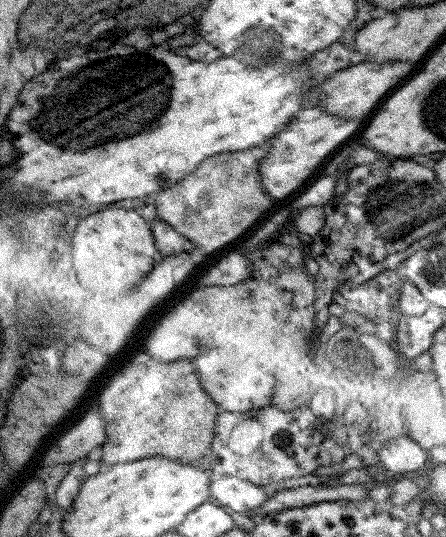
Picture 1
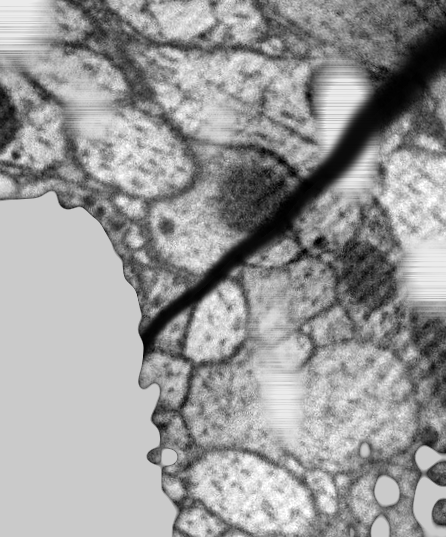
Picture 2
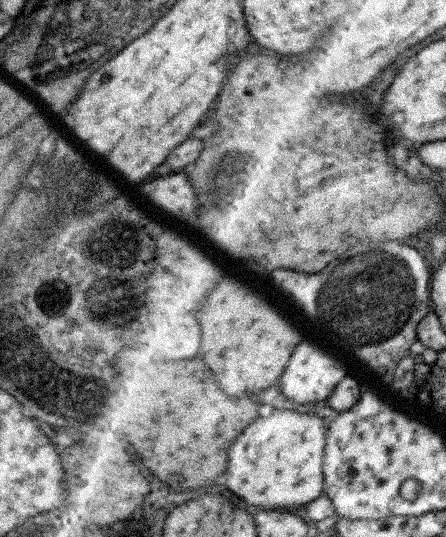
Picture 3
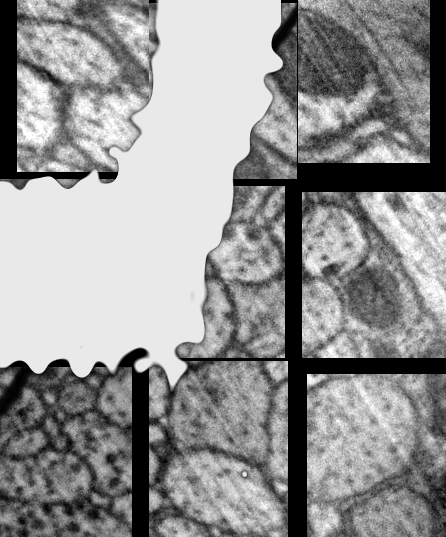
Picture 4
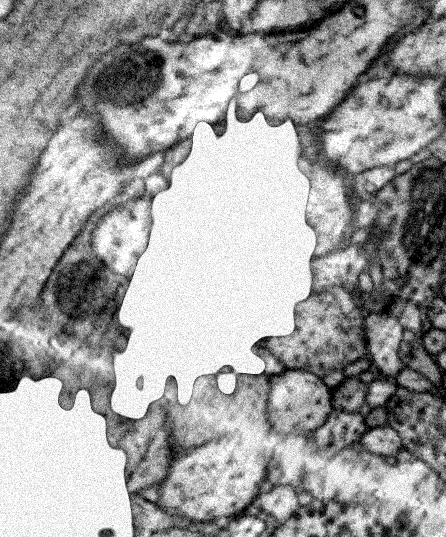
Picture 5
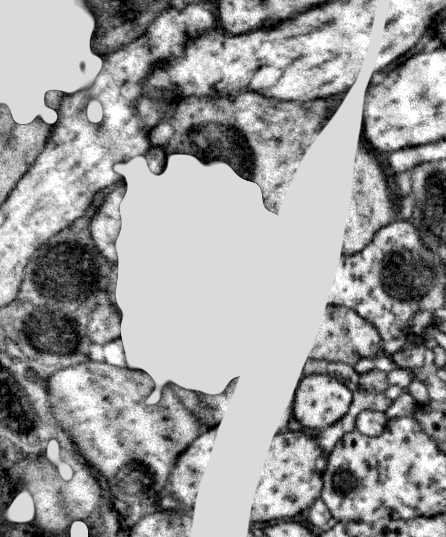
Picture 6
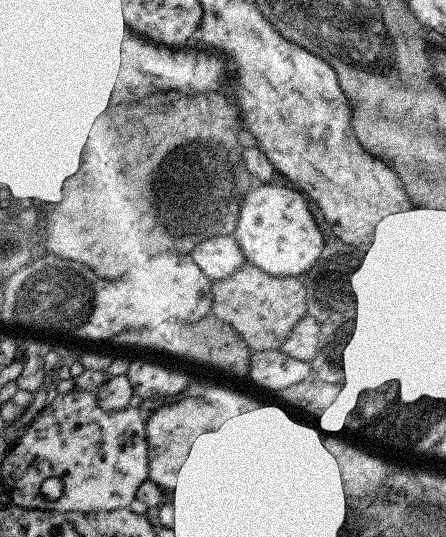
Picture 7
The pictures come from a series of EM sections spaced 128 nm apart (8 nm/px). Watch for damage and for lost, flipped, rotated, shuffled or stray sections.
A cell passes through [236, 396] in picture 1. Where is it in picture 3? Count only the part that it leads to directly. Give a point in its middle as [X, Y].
[314, 370]

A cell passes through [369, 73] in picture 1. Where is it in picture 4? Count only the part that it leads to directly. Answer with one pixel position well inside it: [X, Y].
[66, 54]

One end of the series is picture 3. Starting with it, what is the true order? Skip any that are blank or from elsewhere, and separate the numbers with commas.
3, 7, 6, 5, 4, 2, 1

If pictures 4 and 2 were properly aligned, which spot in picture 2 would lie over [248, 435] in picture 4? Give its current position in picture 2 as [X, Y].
[251, 423]

